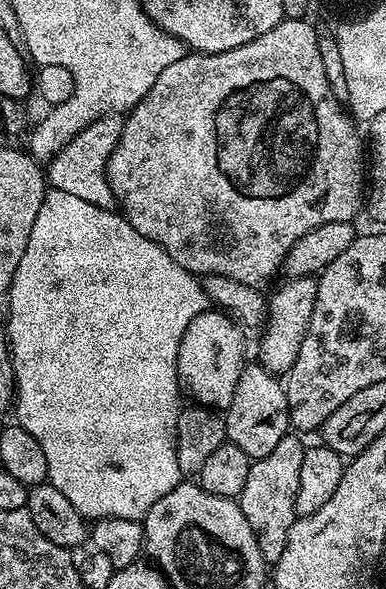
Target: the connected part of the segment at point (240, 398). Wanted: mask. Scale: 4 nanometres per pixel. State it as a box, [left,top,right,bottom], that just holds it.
[224,363,290,461]

